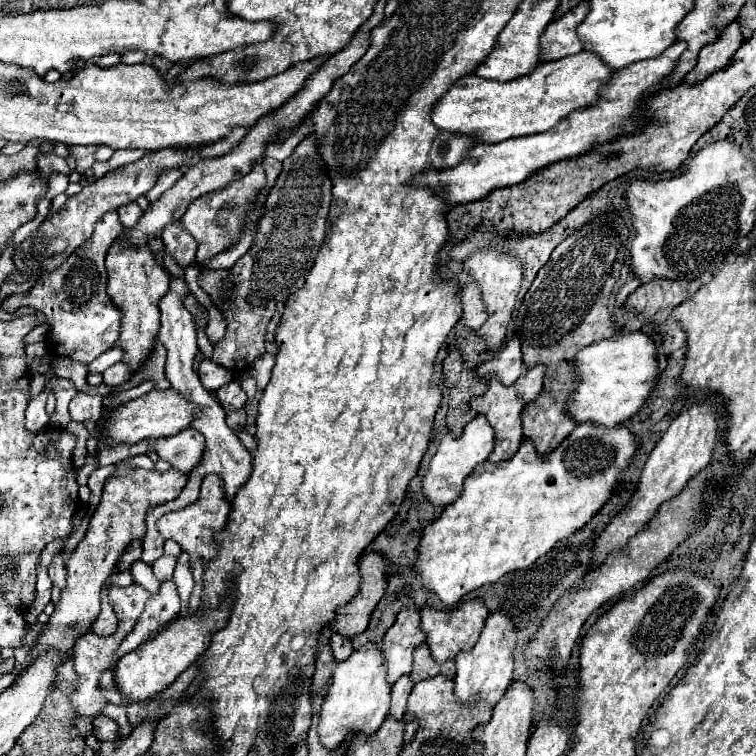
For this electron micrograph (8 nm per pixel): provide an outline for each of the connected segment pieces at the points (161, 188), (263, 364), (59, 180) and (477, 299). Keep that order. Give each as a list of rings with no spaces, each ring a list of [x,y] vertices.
[[[166,169],[166,171],[162,171],[162,173],[158,175],[158,179],[156,179],[156,185],[146,193],[146,199],[148,199],[150,203],[158,201],[158,197],[162,197],[182,175],[184,175],[182,169]]]
[[[264,353],[262,357],[258,357],[258,361],[254,361],[250,373],[252,373],[252,377],[256,379],[256,383],[258,383],[260,389],[264,389],[264,387],[268,385],[274,363],[276,363],[276,355],[274,355],[274,353]]]
[[[53,173],[48,180],[48,191],[45,195],[48,199],[53,199],[57,195],[64,193],[69,185],[69,177],[63,173]]]
[[[462,289],[462,295],[464,325],[470,329],[480,329],[486,323],[486,307],[482,305],[482,295],[478,293],[478,289]]]

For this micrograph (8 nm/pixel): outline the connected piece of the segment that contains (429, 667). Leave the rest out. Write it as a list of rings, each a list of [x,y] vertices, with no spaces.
[[[426,641],[414,651],[414,665],[412,665],[412,673],[410,673],[410,679],[414,683],[422,681],[422,679],[428,679],[428,677],[434,677],[434,675],[444,675],[444,677],[454,677],[456,675],[456,665],[454,665],[454,659],[448,659],[444,663],[436,663],[432,659],[432,653],[430,653],[430,647],[426,645]]]

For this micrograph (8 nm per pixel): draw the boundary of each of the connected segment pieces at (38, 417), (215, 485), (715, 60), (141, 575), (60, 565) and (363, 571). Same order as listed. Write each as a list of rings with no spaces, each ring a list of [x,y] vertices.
[[[48,371],[48,373],[44,373],[44,375],[48,377],[44,389],[30,399],[28,409],[26,409],[26,427],[28,427],[30,431],[42,431],[42,429],[46,429],[46,427],[50,425],[50,419],[48,419],[48,415],[46,415],[46,411],[44,411],[44,405],[46,405],[48,395],[52,393],[50,383],[52,383],[52,379],[56,379],[56,373],[54,373],[54,371]]]
[[[206,475],[202,481],[200,497],[194,503],[190,503],[188,507],[174,511],[174,513],[166,513],[164,517],[160,517],[158,531],[164,539],[174,539],[180,543],[182,551],[186,551],[190,555],[192,569],[206,569],[210,559],[214,559],[218,553],[218,543],[216,543],[214,535],[228,525],[228,517],[230,517],[230,505],[226,503],[224,485],[222,485],[220,477]]]
[[[734,19],[734,23],[728,23],[718,33],[716,41],[712,41],[700,49],[698,63],[688,73],[686,83],[698,83],[704,77],[708,77],[710,73],[714,73],[716,69],[726,67],[732,61],[732,57],[740,45],[742,45],[742,31],[740,31],[738,19]]]
[[[136,561],[136,563],[132,565],[130,573],[132,573],[132,577],[134,577],[134,581],[136,581],[138,585],[142,585],[144,589],[148,589],[150,593],[158,593],[158,589],[160,589],[160,581],[156,579],[156,575],[152,573],[152,567],[150,567],[148,563],[144,563],[144,561]]]
[[[60,555],[50,563],[48,575],[50,575],[50,579],[52,579],[52,603],[58,605],[60,595],[62,595],[62,591],[66,589],[66,569],[64,569],[64,561],[62,561]]]
[[[368,551],[360,557],[360,591],[352,601],[338,609],[332,625],[326,625],[328,629],[342,633],[342,637],[354,637],[368,627],[370,613],[386,591],[386,567],[388,561],[374,551]]]

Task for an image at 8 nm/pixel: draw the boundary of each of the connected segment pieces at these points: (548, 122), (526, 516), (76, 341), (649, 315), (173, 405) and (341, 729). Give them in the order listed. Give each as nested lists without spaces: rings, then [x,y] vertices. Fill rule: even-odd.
[[[580,51],[558,61],[540,63],[530,75],[514,81],[492,81],[478,75],[462,77],[432,109],[432,121],[438,129],[472,135],[480,143],[500,143],[512,137],[534,135],[552,129],[572,111],[598,103],[600,89],[616,73],[592,51]]]
[[[592,421],[576,425],[558,449],[546,455],[536,453],[534,443],[524,439],[514,457],[500,463],[486,461],[466,477],[460,497],[446,505],[444,513],[424,529],[414,571],[420,575],[428,591],[432,591],[446,607],[452,607],[466,593],[486,583],[494,583],[502,575],[516,569],[528,569],[560,539],[574,535],[576,529],[582,529],[582,525],[602,509],[604,501],[614,493],[622,469],[634,461],[634,453],[638,453],[638,443],[626,427],[600,427]]]
[[[110,211],[102,221],[96,221],[94,233],[86,245],[80,245],[54,273],[40,273],[34,287],[24,294],[13,294],[5,298],[2,307],[14,312],[22,306],[32,307],[44,317],[52,319],[50,333],[47,335],[47,347],[55,355],[64,355],[80,363],[92,363],[98,355],[114,347],[120,333],[122,313],[110,301],[106,293],[108,273],[104,267],[104,255],[110,243],[120,235],[124,227],[118,221],[118,213]]]
[[[654,279],[640,285],[628,299],[626,307],[634,309],[640,317],[650,323],[658,323],[668,319],[676,305],[680,305],[688,297],[688,281],[670,281],[670,279]]]
[[[152,389],[150,393],[128,401],[124,405],[120,405],[114,413],[110,413],[110,417],[106,419],[106,427],[104,433],[108,437],[112,437],[114,443],[136,443],[148,437],[168,437],[174,433],[180,433],[182,429],[190,427],[190,423],[194,421],[194,417],[198,415],[198,405],[194,405],[190,399],[182,397],[182,393],[170,389]]]
[[[368,641],[360,649],[356,649],[346,661],[338,663],[332,675],[332,685],[328,689],[328,695],[324,699],[322,711],[320,711],[320,725],[318,735],[326,749],[338,747],[346,737],[350,739],[354,733],[374,733],[372,727],[378,729],[378,725],[384,721],[390,709],[390,689],[392,685],[386,681],[386,659],[380,653],[380,645],[374,641]],[[358,721],[374,721],[370,729],[358,729]]]

